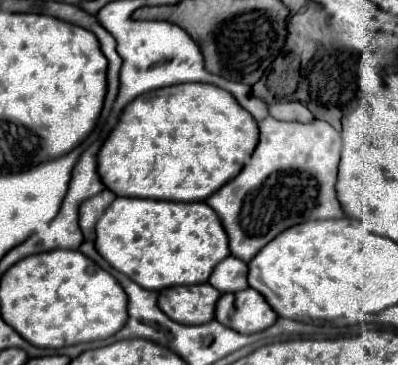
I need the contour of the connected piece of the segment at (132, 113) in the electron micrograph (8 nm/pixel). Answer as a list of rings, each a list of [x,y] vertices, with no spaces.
[[[176,84],[176,86],[162,88],[162,90],[154,90],[150,94],[142,94],[134,102],[130,102],[130,106],[124,108],[118,126],[112,130],[110,138],[104,142],[104,146],[98,152],[98,174],[104,182],[104,186],[108,190],[112,190],[116,196],[174,200],[174,202],[200,202],[200,200],[206,200],[210,194],[214,194],[226,182],[230,182],[232,178],[236,178],[240,174],[240,170],[244,168],[244,164],[248,162],[248,158],[252,156],[252,152],[258,144],[258,136],[260,136],[260,130],[258,130],[258,122],[254,120],[254,116],[250,112],[246,112],[242,106],[238,106],[236,98],[232,94],[228,94],[226,90],[222,90],[214,84]]]

